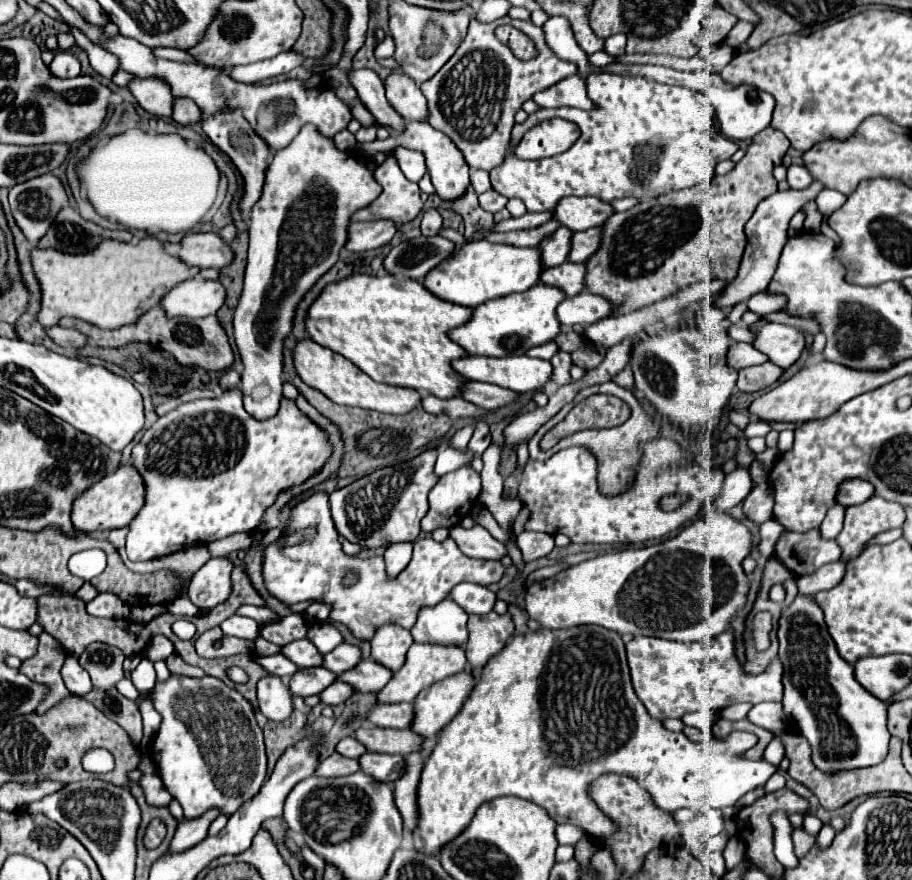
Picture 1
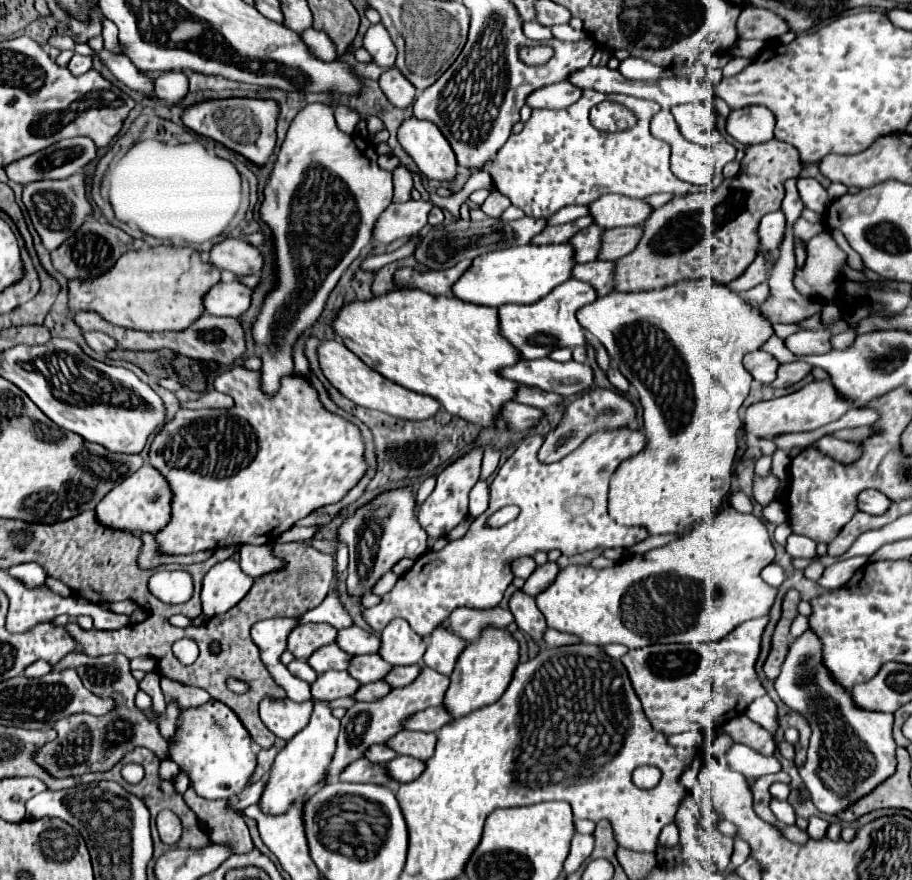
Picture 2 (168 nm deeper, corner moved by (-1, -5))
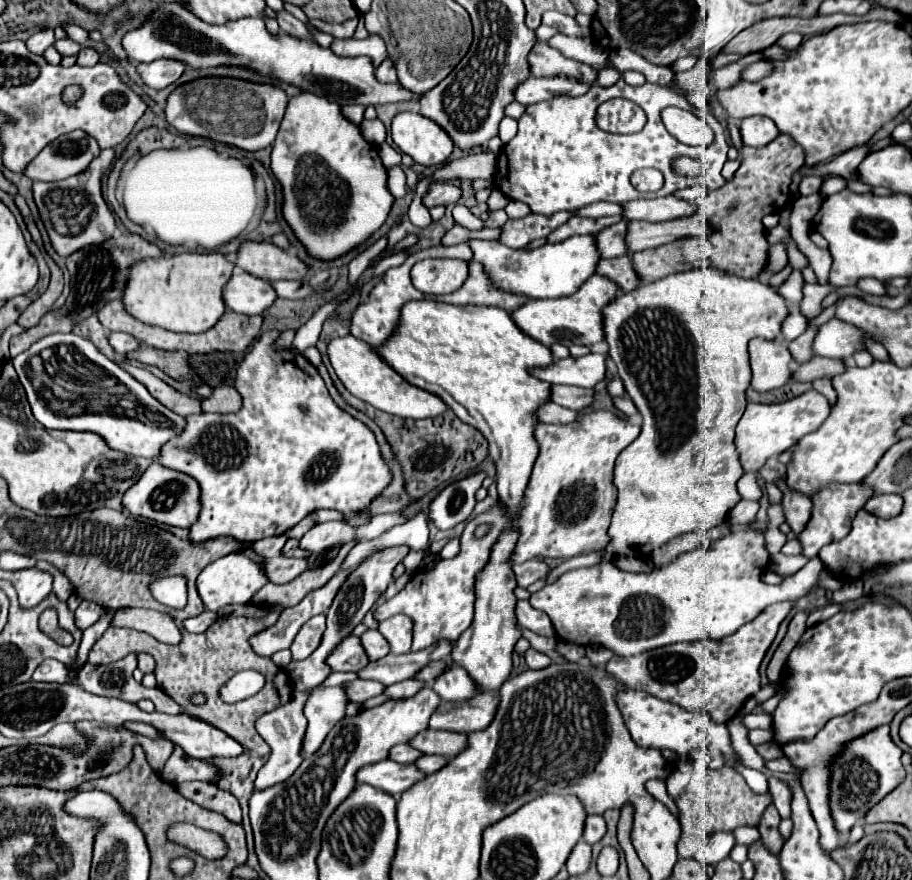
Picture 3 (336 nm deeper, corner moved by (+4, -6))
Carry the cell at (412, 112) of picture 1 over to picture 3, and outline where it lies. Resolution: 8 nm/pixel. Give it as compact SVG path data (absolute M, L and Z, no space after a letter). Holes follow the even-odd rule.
M389 57L375 69L375 77L377 77L379 81L383 81L383 83L393 83L393 81L397 81L395 65L393 65L393 61L391 61Z

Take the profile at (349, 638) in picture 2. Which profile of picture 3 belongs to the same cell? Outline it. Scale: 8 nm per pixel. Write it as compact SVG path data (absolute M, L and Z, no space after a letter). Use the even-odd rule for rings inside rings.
M369 629L361 637L361 641L363 641L363 647L365 647L365 651L367 651L367 655L369 655L371 661L377 661L377 659L389 655L389 643L385 641L385 637L379 631L371 631Z

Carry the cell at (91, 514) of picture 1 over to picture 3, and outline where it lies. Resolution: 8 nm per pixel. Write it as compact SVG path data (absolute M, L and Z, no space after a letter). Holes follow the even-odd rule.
M153 461L151 467L141 475L141 479L123 495L123 509L125 509L125 513L141 515L141 517L153 519L157 523L189 527L197 521L197 515L201 511L199 483L185 473L167 469L161 463Z

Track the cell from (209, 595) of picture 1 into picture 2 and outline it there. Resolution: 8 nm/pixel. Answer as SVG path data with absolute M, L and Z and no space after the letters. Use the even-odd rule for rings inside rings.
M234 560L218 562L210 572L204 576L202 582L202 612L206 616L216 616L228 612L236 606L252 586L252 578L244 574Z

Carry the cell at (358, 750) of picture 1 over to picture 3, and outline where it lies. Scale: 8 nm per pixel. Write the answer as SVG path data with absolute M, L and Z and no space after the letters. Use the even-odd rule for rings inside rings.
M397 745L391 749L391 755L389 755L389 759L397 763L415 763L419 757L423 757L423 753L411 745Z

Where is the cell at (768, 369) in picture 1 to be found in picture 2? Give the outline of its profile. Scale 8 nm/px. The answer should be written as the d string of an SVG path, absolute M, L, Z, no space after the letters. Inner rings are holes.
M796 360L796 362L788 362L788 364L780 364L778 366L778 376L772 384L772 388L786 388L798 380L802 380L806 374L810 372L810 364L802 362L802 360Z

